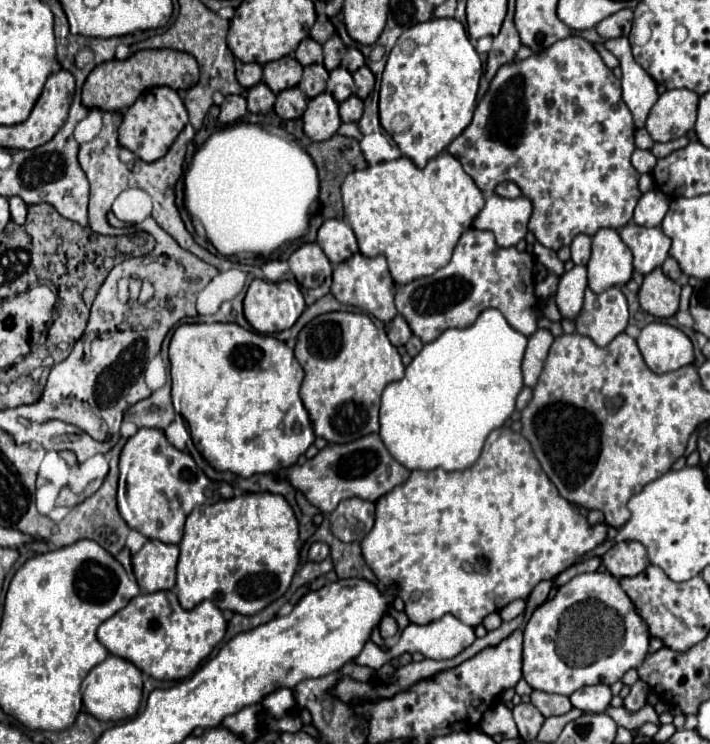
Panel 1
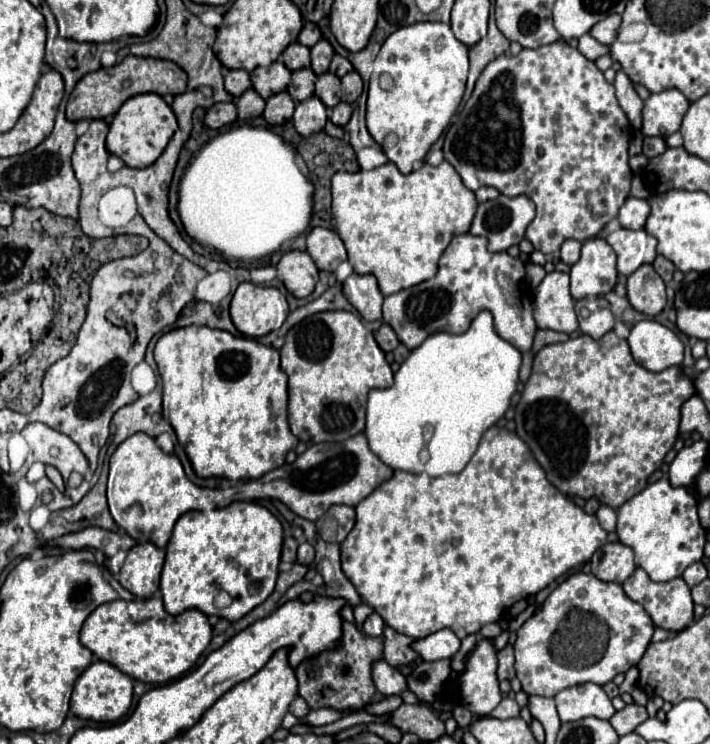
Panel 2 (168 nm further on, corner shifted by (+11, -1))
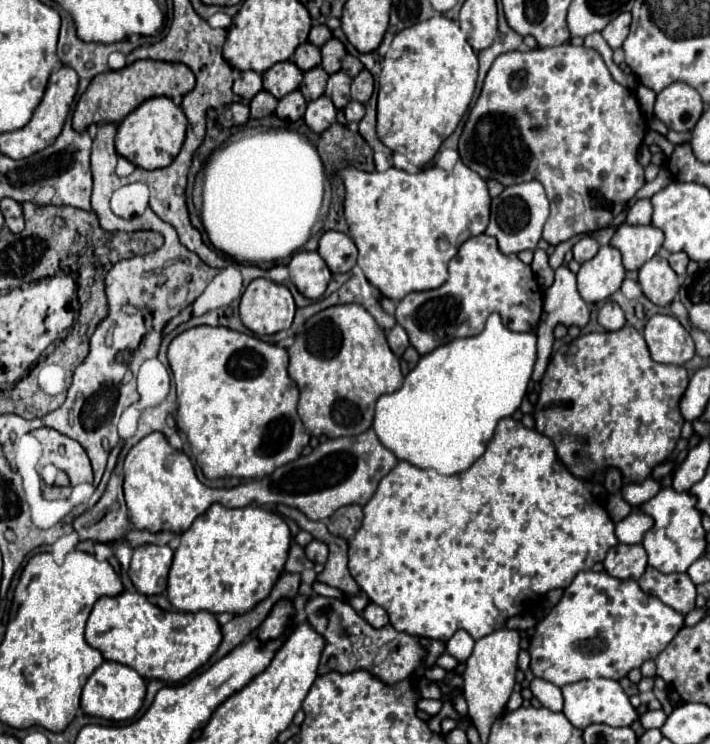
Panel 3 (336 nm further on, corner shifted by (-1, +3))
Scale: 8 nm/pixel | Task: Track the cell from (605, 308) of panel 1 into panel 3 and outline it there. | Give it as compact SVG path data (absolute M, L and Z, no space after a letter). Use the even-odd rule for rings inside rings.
M604 302L598 310L598 324L604 330L620 330L626 324L622 308L616 302Z

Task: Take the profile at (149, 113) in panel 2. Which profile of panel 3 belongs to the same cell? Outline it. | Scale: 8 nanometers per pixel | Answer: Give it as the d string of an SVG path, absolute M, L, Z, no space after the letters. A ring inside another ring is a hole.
M166 96L148 98L120 122L118 134L116 134L116 152L120 156L128 158L134 166L140 166L146 170L164 168L180 152L180 146L182 146L184 134L186 134L186 126L188 126L188 120L186 120L182 108L176 106L170 98L166 98Z

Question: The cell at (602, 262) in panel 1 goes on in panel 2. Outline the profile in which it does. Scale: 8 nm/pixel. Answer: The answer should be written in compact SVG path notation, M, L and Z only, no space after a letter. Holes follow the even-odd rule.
M590 238L582 246L580 260L570 270L570 294L574 300L604 296L616 284L616 254L602 238Z

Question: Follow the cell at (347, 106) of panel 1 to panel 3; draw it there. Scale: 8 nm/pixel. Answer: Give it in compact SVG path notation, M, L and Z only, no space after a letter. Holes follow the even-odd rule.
M352 100L352 102L348 102L348 106L344 108L344 114L346 114L346 120L348 120L348 122L360 122L362 116L364 116L364 104Z

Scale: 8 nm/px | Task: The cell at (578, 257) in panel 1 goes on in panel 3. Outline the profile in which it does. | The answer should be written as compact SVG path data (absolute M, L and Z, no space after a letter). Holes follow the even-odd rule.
M582 236L572 248L573 259L576 260L576 262L580 262L580 264L584 264L586 260L590 260L590 258L596 256L598 246L600 246L600 244L598 244L594 238Z

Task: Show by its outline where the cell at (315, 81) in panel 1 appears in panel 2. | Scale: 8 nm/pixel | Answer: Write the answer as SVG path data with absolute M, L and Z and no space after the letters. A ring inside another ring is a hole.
M308 68L296 70L296 72L292 72L292 82L288 86L288 94L292 96L294 102L308 100L314 94L314 82L316 82L316 74L312 70L308 70Z

